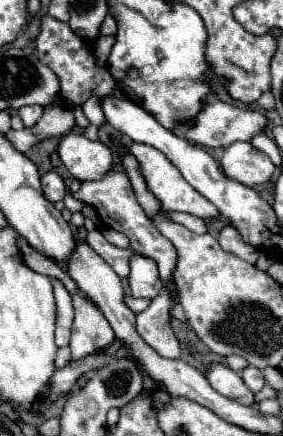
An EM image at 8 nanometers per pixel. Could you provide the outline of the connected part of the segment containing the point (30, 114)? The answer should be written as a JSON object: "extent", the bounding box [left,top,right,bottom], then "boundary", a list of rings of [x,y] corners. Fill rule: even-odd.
{"extent":[18,106,44,128],"boundary":[[[24,106],[24,108],[20,108],[20,110],[18,110],[18,116],[22,118],[24,126],[26,126],[26,128],[30,128],[30,126],[34,126],[34,124],[40,120],[42,112],[44,112],[44,108],[42,108],[42,106]]]}

